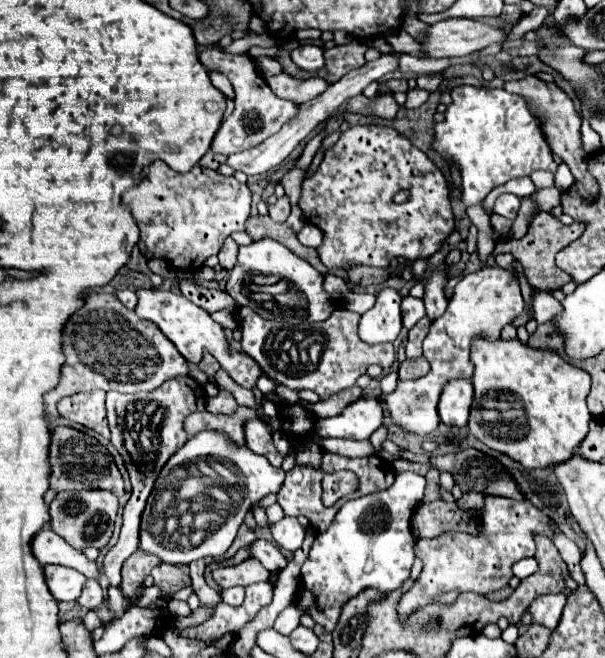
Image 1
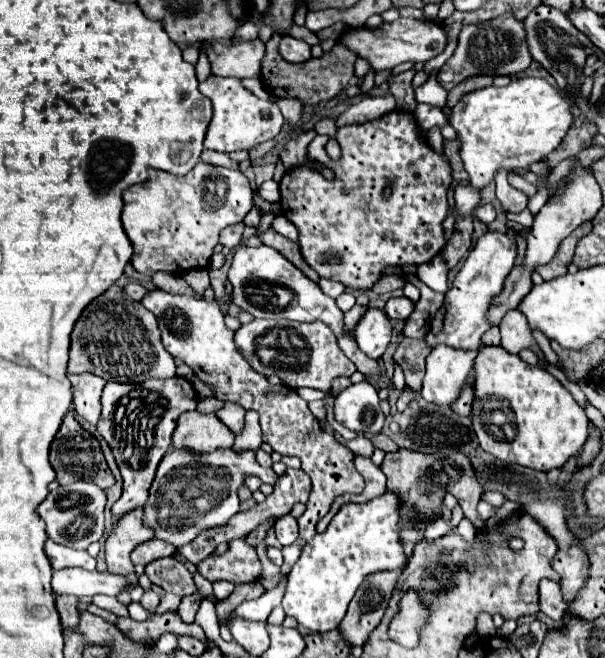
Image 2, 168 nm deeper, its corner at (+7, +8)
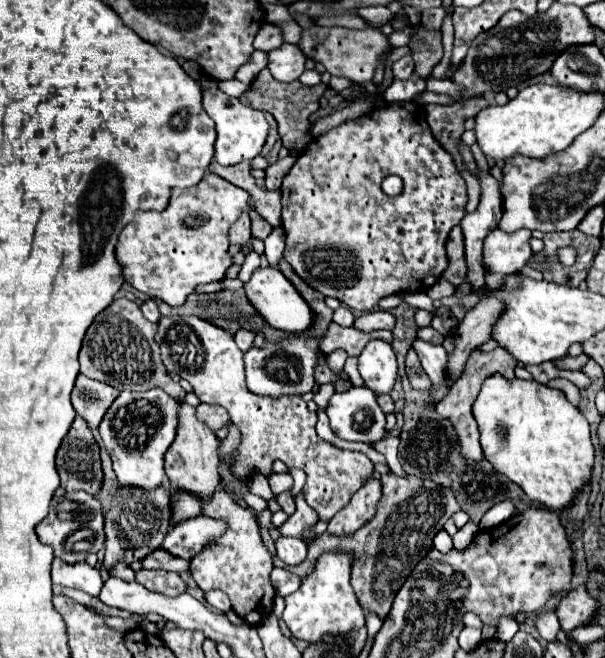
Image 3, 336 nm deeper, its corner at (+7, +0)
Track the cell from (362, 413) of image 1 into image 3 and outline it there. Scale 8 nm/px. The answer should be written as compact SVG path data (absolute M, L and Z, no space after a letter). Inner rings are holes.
M365 386L335 392L329 400L327 416L333 432L343 440L375 442L385 436L385 414Z

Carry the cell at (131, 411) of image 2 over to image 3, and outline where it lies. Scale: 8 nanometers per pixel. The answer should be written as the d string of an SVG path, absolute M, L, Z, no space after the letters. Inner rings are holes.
M151 388L145 392L125 390L109 406L109 412L105 412L103 422L99 424L99 432L121 486L137 486L145 490L161 486L165 478L163 456L177 430L177 404L179 402L161 388Z

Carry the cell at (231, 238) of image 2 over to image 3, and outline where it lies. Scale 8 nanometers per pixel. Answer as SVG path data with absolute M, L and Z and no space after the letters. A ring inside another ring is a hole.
M243 212L237 218L237 222L231 226L229 238L231 238L231 244L245 244L245 242L249 242L249 238L251 238L251 218L249 218L247 212Z

